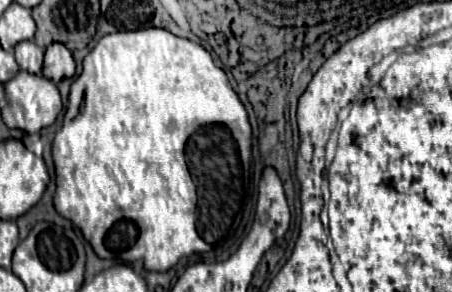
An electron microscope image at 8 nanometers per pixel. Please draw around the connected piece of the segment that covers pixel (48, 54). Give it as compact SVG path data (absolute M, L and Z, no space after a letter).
M55 42L45 50L45 62L43 62L43 76L53 80L55 84L61 82L63 78L71 78L75 74L75 60L71 52Z

